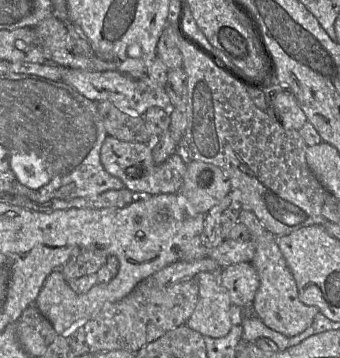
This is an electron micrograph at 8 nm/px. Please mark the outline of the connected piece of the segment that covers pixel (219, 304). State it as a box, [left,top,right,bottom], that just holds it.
[187,271,231,338]

